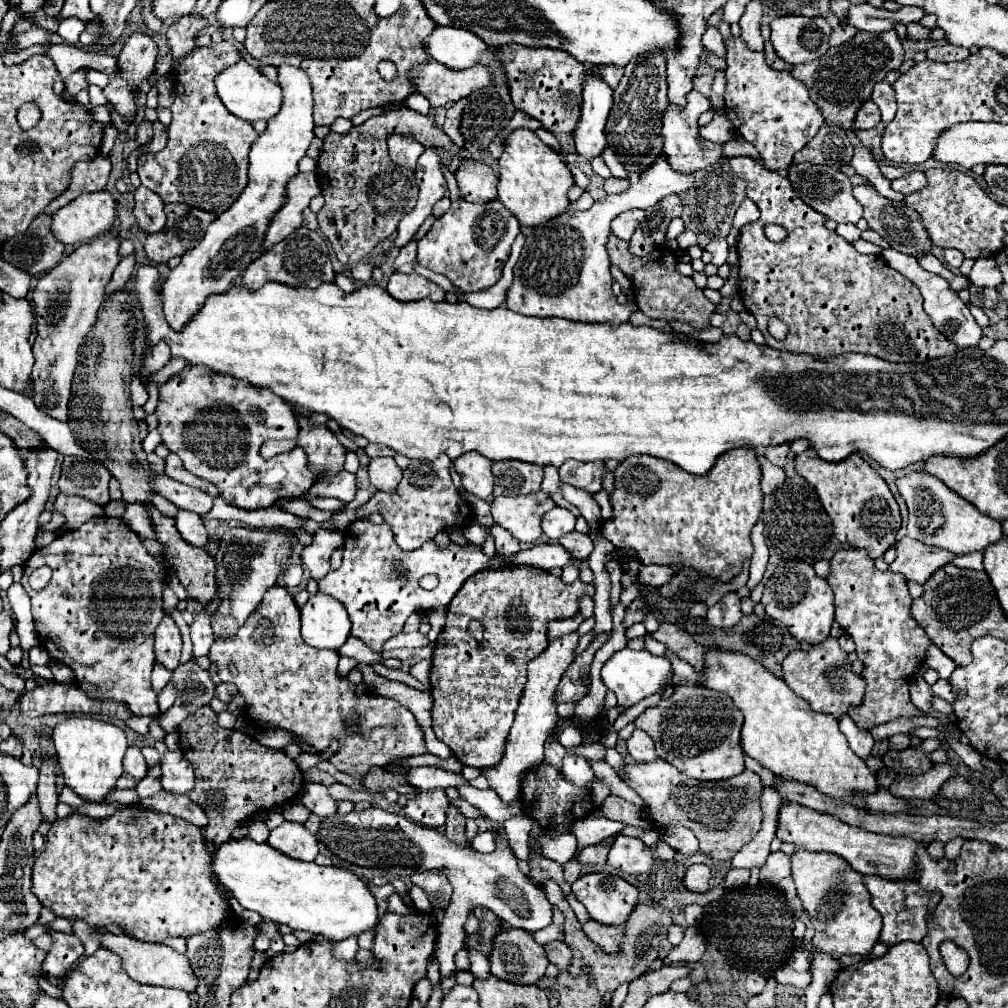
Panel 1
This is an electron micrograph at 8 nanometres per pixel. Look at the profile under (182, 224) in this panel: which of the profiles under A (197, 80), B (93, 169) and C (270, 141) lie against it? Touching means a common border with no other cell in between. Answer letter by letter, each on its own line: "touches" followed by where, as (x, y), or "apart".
A: touches (192, 206)
B: apart
C: touches (201, 238)

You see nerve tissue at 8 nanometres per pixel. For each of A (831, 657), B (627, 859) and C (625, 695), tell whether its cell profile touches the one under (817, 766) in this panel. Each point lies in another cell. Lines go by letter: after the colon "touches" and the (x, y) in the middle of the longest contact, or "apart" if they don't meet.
A: touches (807, 701)
B: apart
C: touches (670, 663)

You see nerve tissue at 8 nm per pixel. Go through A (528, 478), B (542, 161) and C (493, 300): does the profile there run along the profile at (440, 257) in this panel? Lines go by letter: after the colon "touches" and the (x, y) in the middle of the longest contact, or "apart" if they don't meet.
A: apart
B: touches (509, 211)
C: touches (501, 273)

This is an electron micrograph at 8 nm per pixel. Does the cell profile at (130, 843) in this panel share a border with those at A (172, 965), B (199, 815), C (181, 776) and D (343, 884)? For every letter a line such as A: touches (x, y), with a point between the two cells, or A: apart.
A: touches (141, 940)
B: touches (175, 817)
C: apart
D: touches (212, 875)

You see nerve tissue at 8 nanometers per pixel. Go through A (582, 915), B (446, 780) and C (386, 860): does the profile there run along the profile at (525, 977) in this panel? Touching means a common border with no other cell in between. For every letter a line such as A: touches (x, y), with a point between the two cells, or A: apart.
A: apart
B: apart
C: touches (521, 929)

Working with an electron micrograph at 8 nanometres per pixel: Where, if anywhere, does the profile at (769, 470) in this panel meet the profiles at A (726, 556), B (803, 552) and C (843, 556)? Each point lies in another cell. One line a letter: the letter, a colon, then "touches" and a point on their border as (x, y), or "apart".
A: touches (760, 471)
B: touches (781, 484)
C: apart

